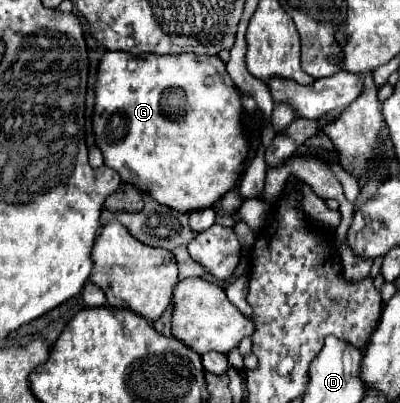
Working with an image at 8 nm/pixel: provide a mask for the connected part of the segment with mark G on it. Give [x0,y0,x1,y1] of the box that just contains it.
[93,51,249,213]

